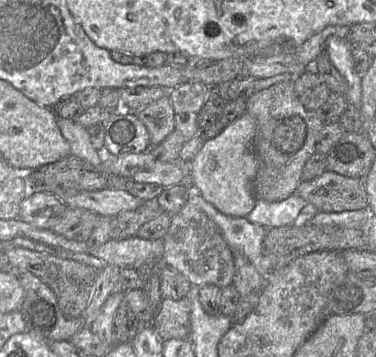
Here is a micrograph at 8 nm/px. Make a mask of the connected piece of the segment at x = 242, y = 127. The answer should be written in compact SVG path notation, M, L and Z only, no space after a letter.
M245 112L230 122L215 138L206 140L203 148L189 163L189 181L195 191L221 213L233 217L247 217L256 205L253 180L257 173L254 140L257 122Z

